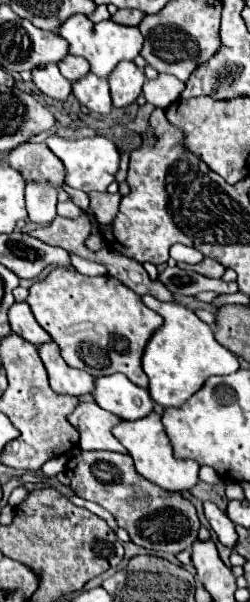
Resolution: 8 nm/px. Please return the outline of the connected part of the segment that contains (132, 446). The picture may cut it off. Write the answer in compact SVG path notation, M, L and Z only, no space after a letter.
M150 412L148 416L140 418L140 420L122 420L116 428L112 428L112 434L122 442L122 446L128 450L128 454L134 460L136 472L140 476L144 476L146 480L158 484L164 490L172 490L172 492L184 492L190 490L196 482L198 482L198 464L194 460L184 460L184 458L176 458L172 452L172 444L164 432L162 420L156 412Z

